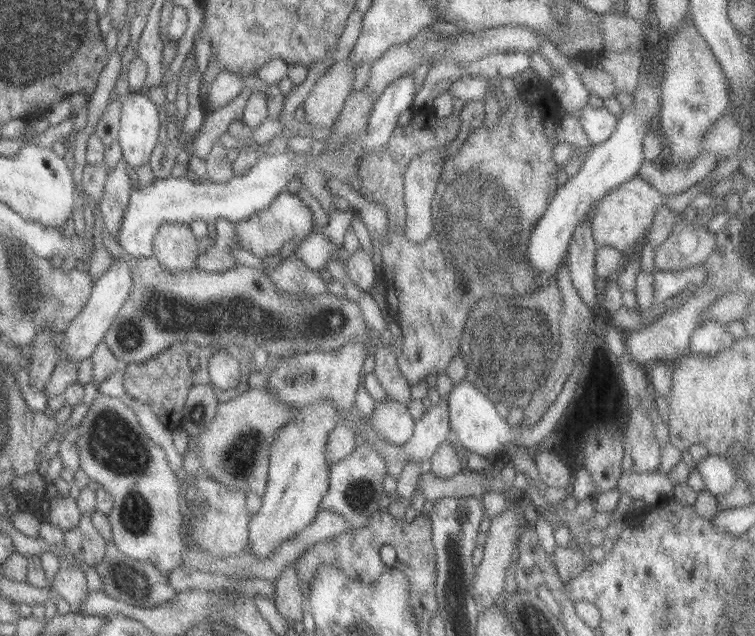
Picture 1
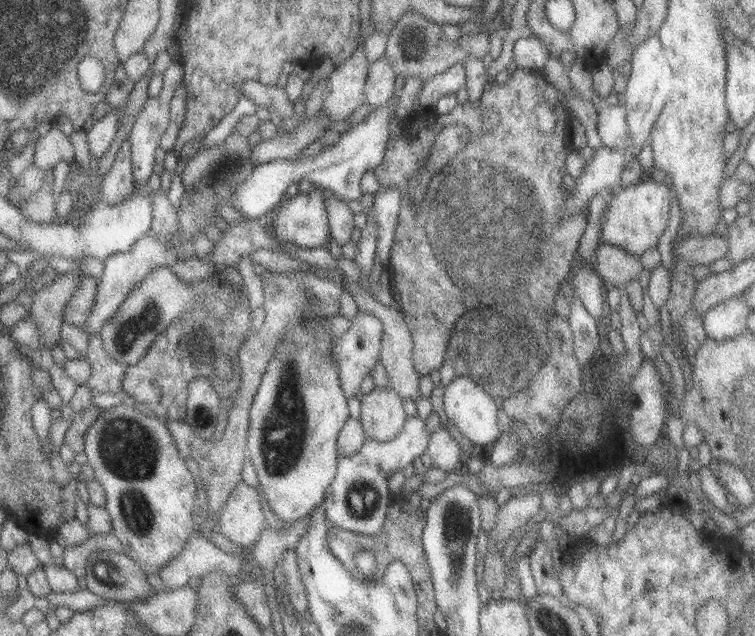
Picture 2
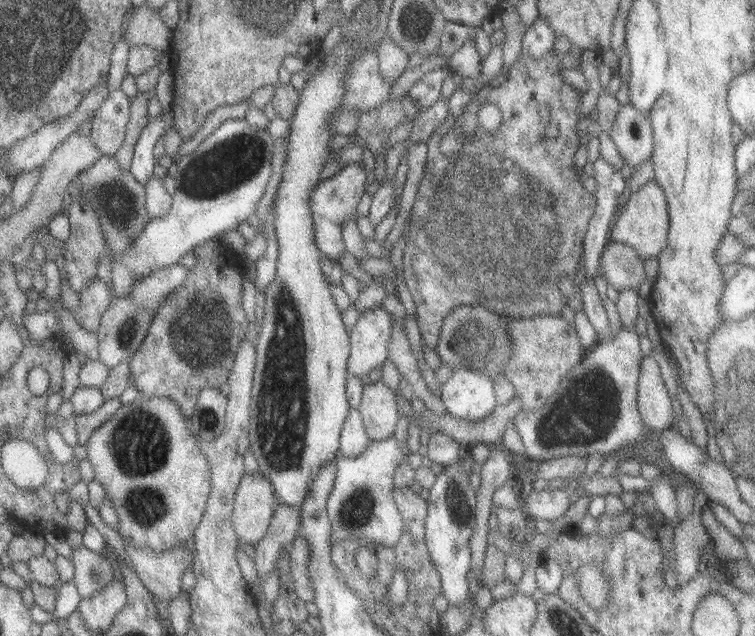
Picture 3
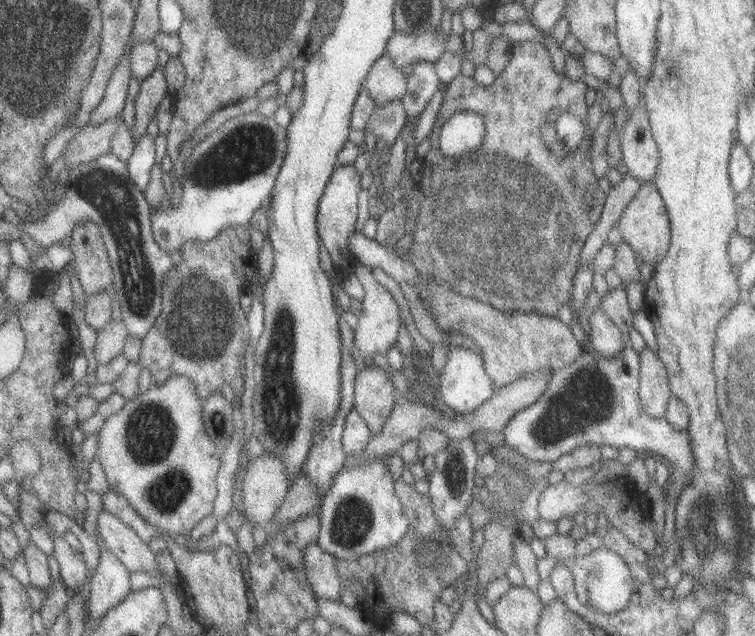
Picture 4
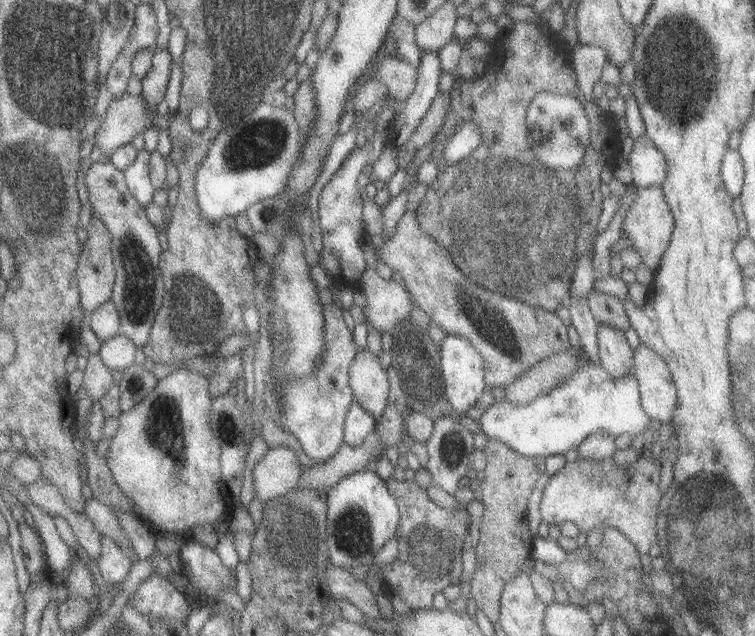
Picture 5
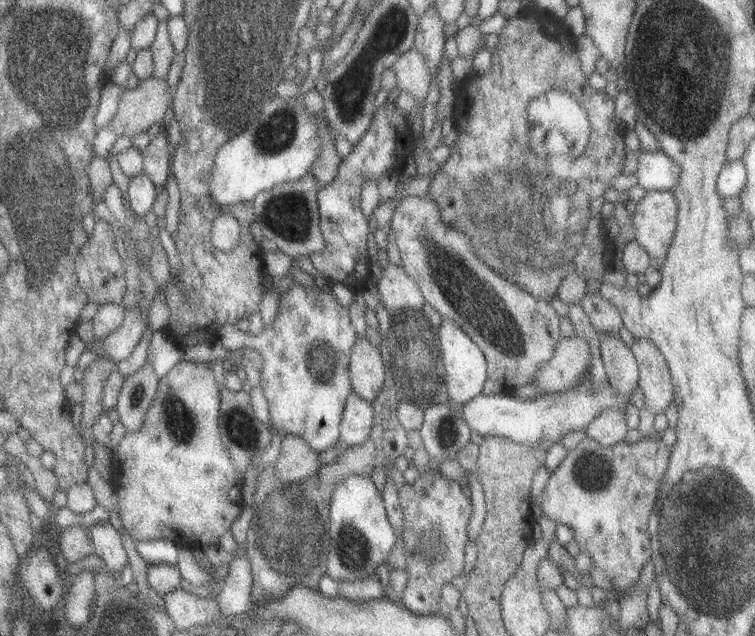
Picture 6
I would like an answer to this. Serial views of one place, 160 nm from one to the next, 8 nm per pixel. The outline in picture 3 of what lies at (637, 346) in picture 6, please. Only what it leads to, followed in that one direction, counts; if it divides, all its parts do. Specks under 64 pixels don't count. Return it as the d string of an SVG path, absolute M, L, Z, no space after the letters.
M650 355L641 359L636 385L636 408L643 427L655 433L673 422L670 396L660 378L660 370Z

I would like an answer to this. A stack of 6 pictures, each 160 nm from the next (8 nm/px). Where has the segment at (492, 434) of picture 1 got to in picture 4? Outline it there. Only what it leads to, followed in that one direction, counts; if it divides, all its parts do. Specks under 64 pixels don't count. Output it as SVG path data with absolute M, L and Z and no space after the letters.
M469 345L451 346L446 352L445 364L438 376L438 394L443 404L458 415L474 412L492 395L492 384L484 372L481 356Z

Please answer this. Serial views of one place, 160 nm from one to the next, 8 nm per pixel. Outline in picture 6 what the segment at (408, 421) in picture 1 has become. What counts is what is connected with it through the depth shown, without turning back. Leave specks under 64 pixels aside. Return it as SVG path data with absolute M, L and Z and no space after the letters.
M357 336L348 358L348 380L352 392L371 404L383 387L385 366L378 347Z

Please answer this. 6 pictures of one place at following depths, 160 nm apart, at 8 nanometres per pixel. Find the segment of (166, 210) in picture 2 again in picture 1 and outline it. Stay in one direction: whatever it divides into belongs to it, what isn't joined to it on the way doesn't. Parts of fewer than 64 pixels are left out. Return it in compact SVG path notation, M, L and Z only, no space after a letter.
M164 222L153 235L152 256L167 272L187 271L196 266L197 241L188 225Z

